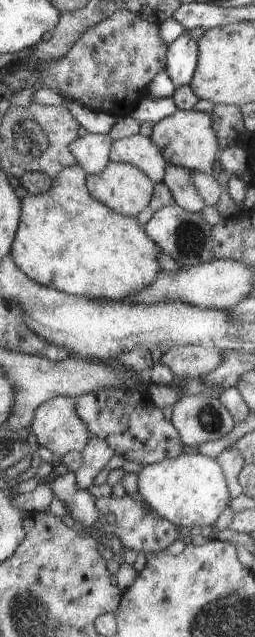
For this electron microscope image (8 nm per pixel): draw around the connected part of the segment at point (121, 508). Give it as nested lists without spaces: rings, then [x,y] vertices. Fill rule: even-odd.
[[[138,492],[132,495],[126,494],[123,497],[98,497],[95,504],[101,513],[101,517],[105,518],[110,512],[116,515],[116,536],[121,540],[125,551],[134,550],[145,554],[148,552],[159,552],[170,545],[177,536],[177,527],[159,513],[156,513],[147,505]],[[150,507],[150,510],[147,510]]]

